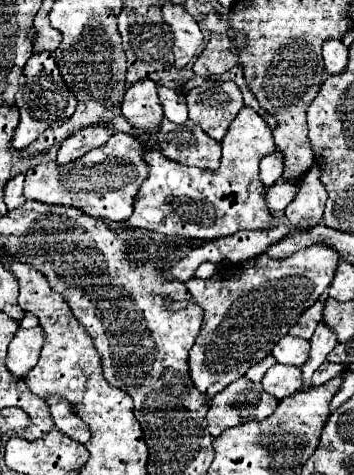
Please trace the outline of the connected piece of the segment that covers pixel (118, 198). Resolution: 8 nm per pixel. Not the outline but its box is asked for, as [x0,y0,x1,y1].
[25,132,147,222]

